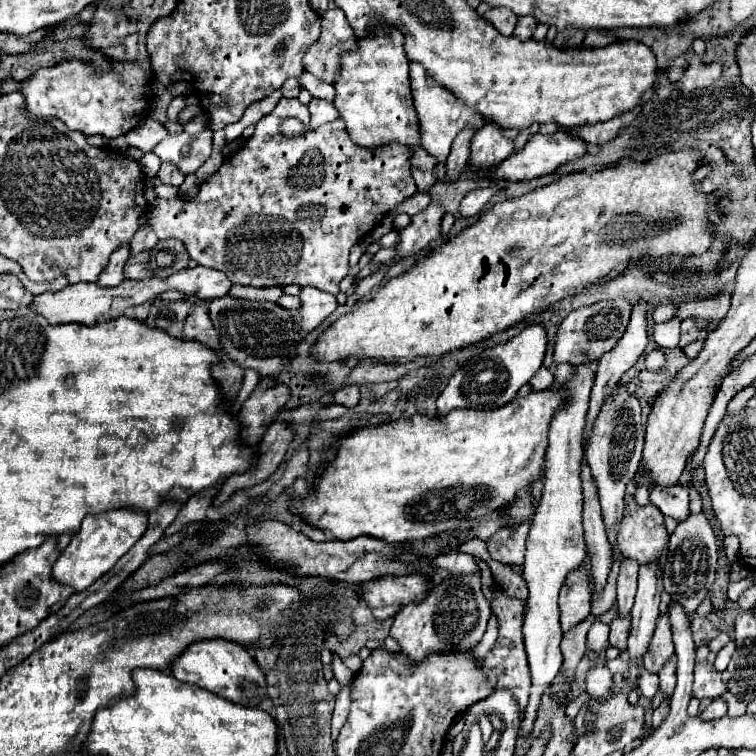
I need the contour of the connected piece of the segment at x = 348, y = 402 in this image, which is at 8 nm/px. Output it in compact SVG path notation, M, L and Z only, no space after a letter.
M348 385L348 387L342 387L334 393L334 401L338 405L344 405L344 407L356 407L358 401L360 401L360 389L358 385Z

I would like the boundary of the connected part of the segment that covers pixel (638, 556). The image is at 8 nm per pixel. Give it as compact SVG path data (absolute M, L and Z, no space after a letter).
M632 495L624 497L624 515L618 527L616 549L624 557L637 560L640 565L660 559L668 541L664 517L654 505L636 505Z

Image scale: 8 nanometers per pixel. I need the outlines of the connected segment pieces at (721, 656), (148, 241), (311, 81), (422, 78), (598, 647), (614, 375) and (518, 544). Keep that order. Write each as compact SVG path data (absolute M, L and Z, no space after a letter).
M730 641L730 643L726 643L726 645L718 651L716 661L714 661L714 665L716 665L716 669L718 669L718 671L724 671L724 669L728 667L728 661L730 661L730 657L732 657L734 649L736 649L736 645L734 645L734 641Z
M142 225L138 233L132 237L130 247L132 247L132 253L140 253L144 249L150 249L150 245L156 245L156 243L158 243L158 237L154 235L152 225Z
M307 71L300 75L299 81L304 88L310 91L311 96L314 98L324 98L330 101L335 95L335 89L332 84L313 76Z
M410 61L410 87L412 87L412 101L414 101L414 109L416 109L416 117L418 117L418 127L420 127L420 145L430 155L434 155L438 161L444 161L448 157L452 141L466 125L480 129L486 123L476 109L466 107L466 103L462 99L454 97L452 91L448 91L446 87L442 87L436 81L432 81L432 77L426 73L426 69L416 61Z
M596 621L588 631L588 647L596 653L604 651L608 647L608 631L610 631L610 627L606 623Z
M636 301L634 303L634 309L632 309L632 317L630 317L630 323L622 335L622 339L616 343L614 349L610 349L608 353L604 353L600 359L598 359L598 369L596 369L596 381L594 381L594 387L592 387L592 393L590 393L590 409L588 409L588 415L586 415L586 435L590 433L592 429L592 423L594 423L594 417L598 417L598 409L602 407L602 401L608 397L608 393L612 393L612 389L618 385L618 381L622 379L622 375L640 359L640 355L646 351L648 347L648 341L650 341L650 335L648 335L648 303L646 301Z
M520 525L520 531L506 531L506 529L498 529L488 545L488 553L492 559L502 564L522 565L524 561L524 543L528 537L528 529L530 525Z

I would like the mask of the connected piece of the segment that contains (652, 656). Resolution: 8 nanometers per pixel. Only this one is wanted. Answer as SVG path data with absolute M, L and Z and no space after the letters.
M668 611L660 613L654 629L654 637L650 641L650 647L644 655L644 667L652 673L658 673L658 669L674 655L674 643L672 643L672 631L670 631L670 619Z

